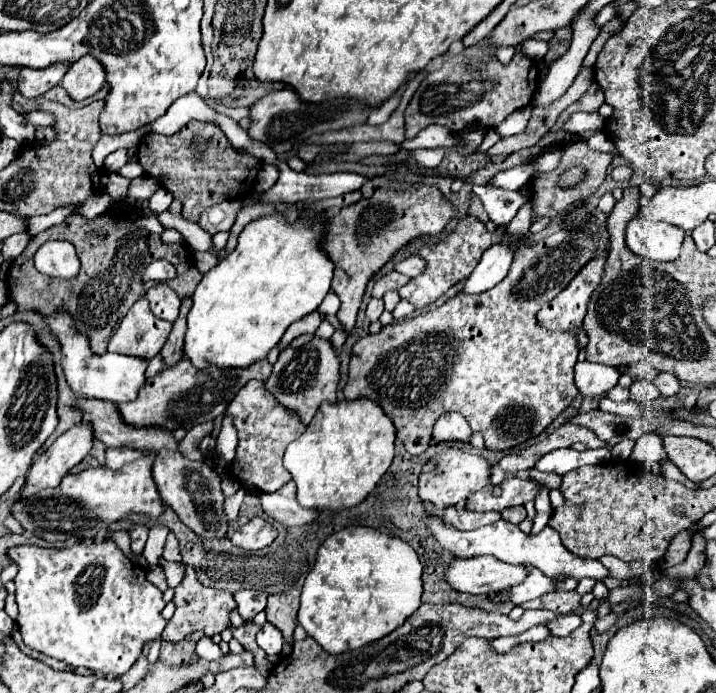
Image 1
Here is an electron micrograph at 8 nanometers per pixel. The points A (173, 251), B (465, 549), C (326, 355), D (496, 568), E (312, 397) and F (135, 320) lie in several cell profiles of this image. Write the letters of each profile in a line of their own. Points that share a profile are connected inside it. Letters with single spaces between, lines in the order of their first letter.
A
B
C E
D
F

